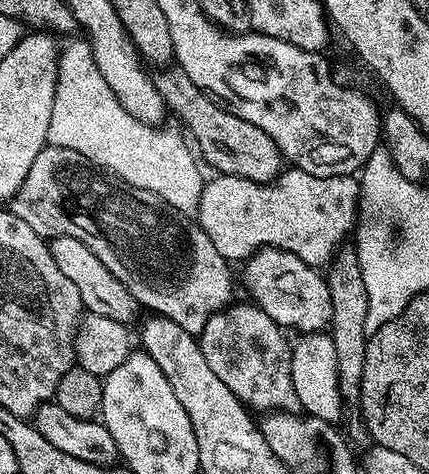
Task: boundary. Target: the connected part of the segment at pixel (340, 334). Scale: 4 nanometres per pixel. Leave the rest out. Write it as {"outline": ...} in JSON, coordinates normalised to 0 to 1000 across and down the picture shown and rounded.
{"outline":[[[800,521],[788,527],[776,551],[758,570],[755,582],[765,597],[765,622],[774,622],[774,673],[765,705],[783,732],[783,778],[790,785],[790,823],[797,844],[807,850],[832,848],[848,791],[848,741],[858,705],[858,622],[848,614],[848,572],[834,561],[834,536],[823,523]]]}

